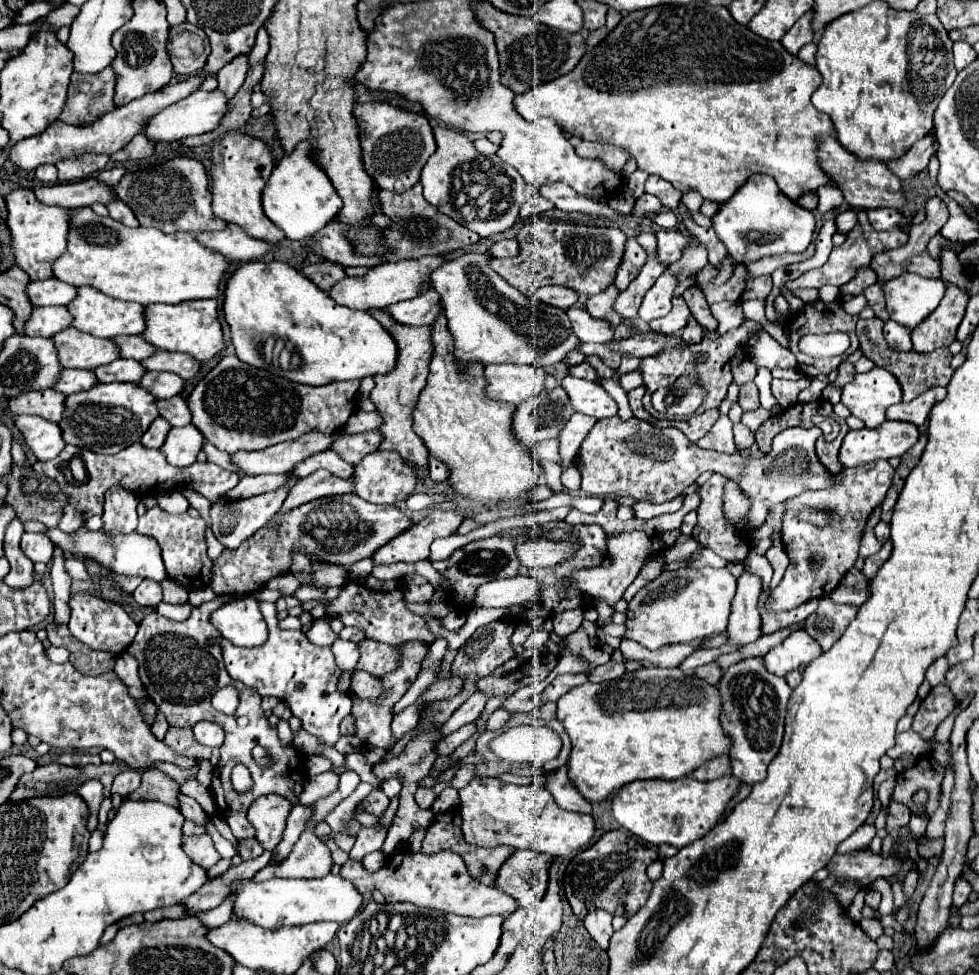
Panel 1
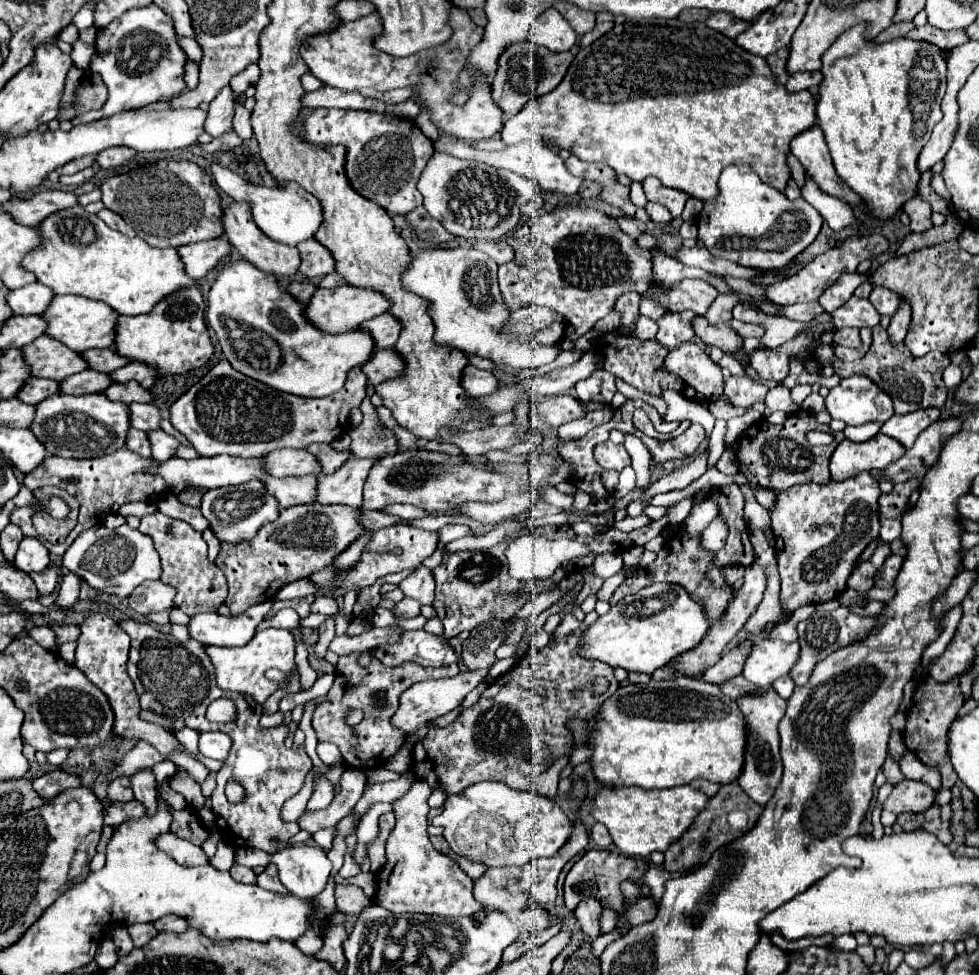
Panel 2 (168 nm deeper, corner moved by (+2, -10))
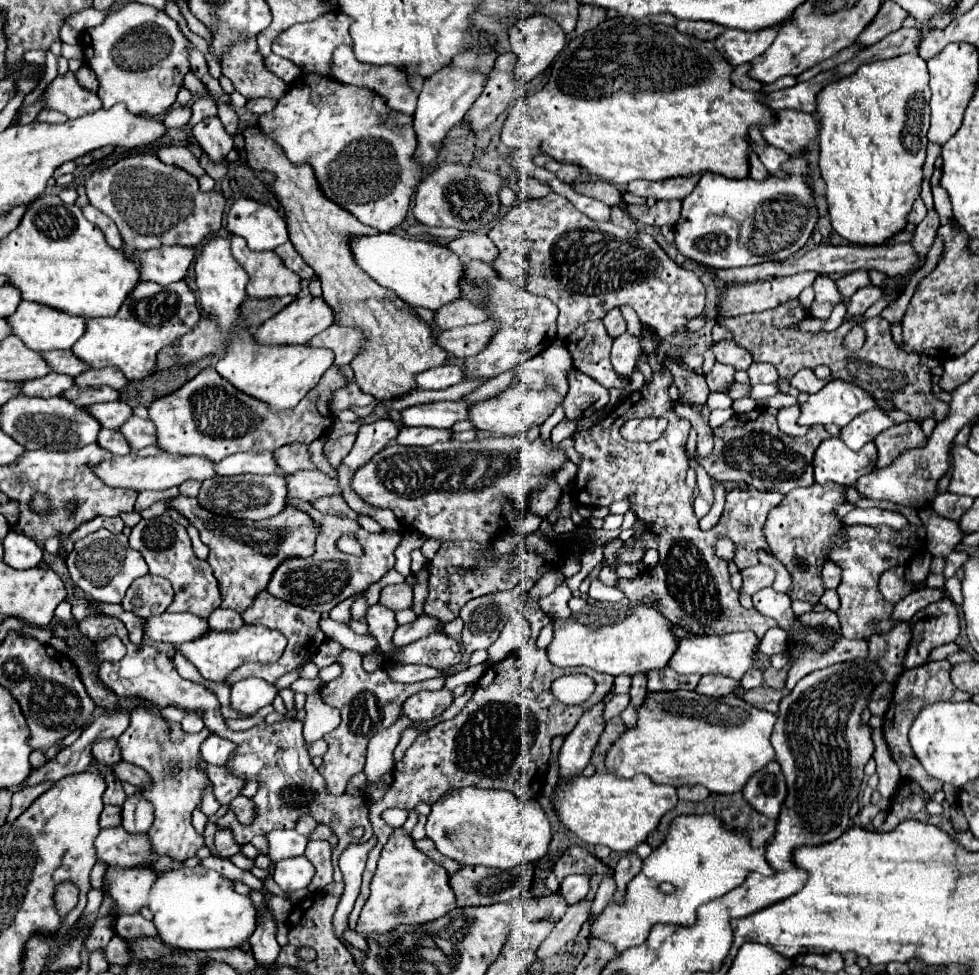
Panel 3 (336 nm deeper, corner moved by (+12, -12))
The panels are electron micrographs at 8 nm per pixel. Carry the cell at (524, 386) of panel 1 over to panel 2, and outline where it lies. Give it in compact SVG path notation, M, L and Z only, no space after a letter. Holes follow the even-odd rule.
M466 366L466 370L462 372L462 388L466 390L468 396L482 398L500 388L500 382L492 372L480 370L476 366Z

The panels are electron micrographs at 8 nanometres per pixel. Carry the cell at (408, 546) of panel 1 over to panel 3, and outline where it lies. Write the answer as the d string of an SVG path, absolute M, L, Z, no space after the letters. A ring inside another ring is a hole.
M290 500L290 504L298 506L300 510L308 512L314 518L314 522L320 526L320 536L316 540L316 552L310 558L286 560L286 564L280 564L280 568L276 568L276 572L272 574L272 580L266 588L272 596L300 604L304 608L312 608L316 612L330 612L338 602L368 588L370 584L378 582L388 570L392 570L392 566L396 562L394 550L402 542L402 536L398 532L370 534L370 532L358 528L356 538L362 544L364 554L360 558L350 556L350 554L340 552L336 542L342 534L352 534L352 520L320 514L312 504L302 502L302 500Z

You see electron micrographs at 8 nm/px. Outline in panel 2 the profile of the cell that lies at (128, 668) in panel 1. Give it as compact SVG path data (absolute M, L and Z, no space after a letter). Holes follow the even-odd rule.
M176 754L176 756L172 756L170 760L174 760L176 762L176 766L180 766L180 768L184 768L188 774L190 774L190 778L192 780L196 780L198 784L202 784L206 778L208 778L208 770L204 770L202 768L202 764L200 762L194 762L194 758L186 758L184 754Z

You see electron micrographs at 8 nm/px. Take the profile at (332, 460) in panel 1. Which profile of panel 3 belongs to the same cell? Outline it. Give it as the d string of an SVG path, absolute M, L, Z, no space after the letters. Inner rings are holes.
M240 452L216 462L216 474L234 476L234 474L276 474L278 466L274 452Z

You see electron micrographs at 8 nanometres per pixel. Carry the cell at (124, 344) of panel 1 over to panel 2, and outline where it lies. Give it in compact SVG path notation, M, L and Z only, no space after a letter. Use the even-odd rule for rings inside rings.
M86 350L86 352L80 352L80 356L88 362L90 368L94 368L98 372L112 372L112 370L128 364L126 358L120 358L112 350Z

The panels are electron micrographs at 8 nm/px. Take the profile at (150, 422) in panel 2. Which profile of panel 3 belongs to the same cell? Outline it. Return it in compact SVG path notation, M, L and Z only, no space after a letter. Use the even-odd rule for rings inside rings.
M122 400L108 404L92 404L88 406L88 410L92 412L92 416L96 416L96 420L100 420L104 428L112 430L118 430L132 416L132 408Z

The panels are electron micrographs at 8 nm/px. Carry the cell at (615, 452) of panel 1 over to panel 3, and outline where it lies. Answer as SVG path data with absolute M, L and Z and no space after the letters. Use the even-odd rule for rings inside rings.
M527 512L522 517L522 533L525 535L531 534L536 531L542 522L542 518L537 515L534 515L530 512Z

